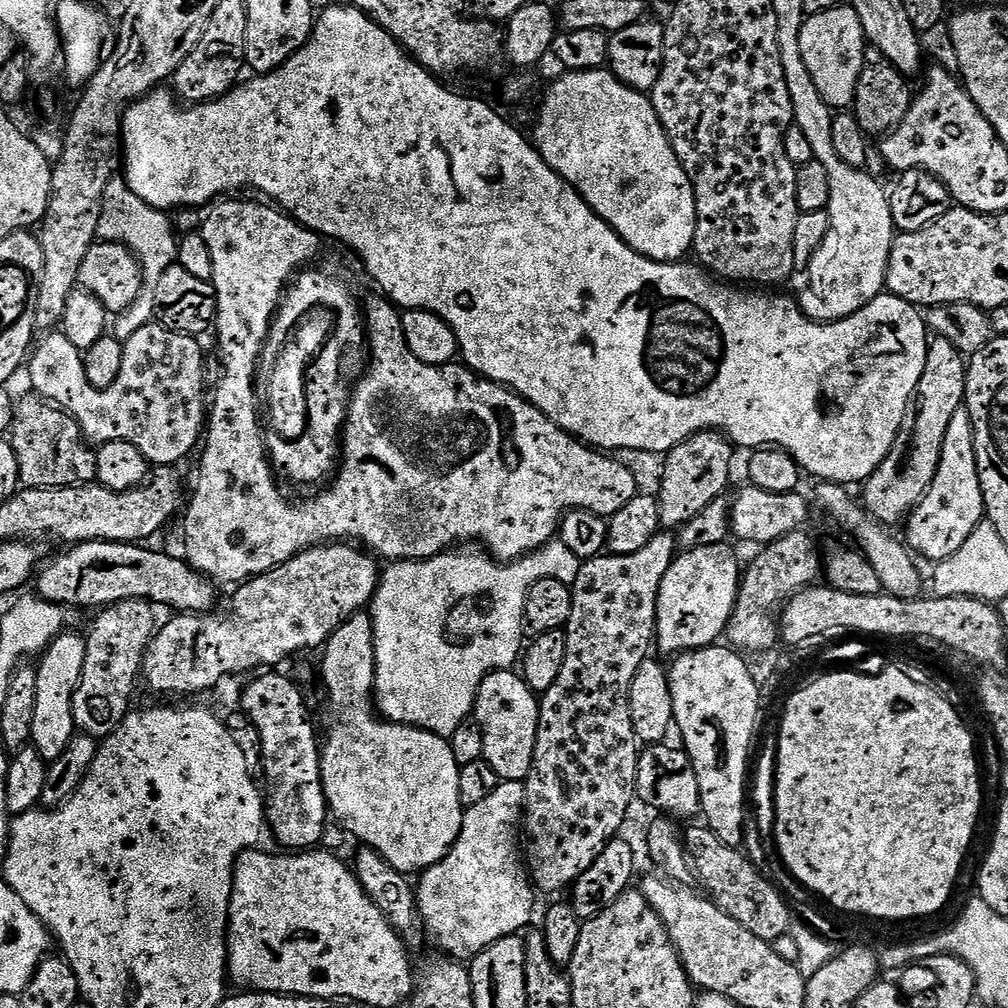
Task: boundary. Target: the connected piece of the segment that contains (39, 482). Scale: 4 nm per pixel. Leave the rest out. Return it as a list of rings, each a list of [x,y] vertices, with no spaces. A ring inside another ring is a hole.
[[[35,394],[16,400],[10,443],[24,488],[74,488],[96,480],[96,453],[85,440],[80,425],[59,407]]]

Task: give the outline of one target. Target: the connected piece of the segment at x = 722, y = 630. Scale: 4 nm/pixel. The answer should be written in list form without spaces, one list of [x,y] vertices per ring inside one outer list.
[[[731,543],[702,546],[701,548],[681,551],[672,561],[670,570],[666,570],[666,578],[662,578],[662,586],[658,590],[656,603],[655,647],[667,658],[675,658],[685,652],[697,652],[699,648],[710,648],[717,643],[721,635],[727,633],[731,622],[732,611],[737,597],[740,596],[742,567],[735,556]]]

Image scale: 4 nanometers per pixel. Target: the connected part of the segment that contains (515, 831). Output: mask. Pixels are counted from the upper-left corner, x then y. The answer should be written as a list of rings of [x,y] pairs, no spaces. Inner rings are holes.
[[[518,780],[497,783],[494,794],[464,813],[462,830],[454,846],[434,866],[419,877],[415,885],[420,922],[427,939],[437,944],[443,955],[461,962],[471,961],[482,950],[507,936],[523,933],[532,920],[537,893],[530,883],[525,857],[522,855],[522,817],[524,786]]]

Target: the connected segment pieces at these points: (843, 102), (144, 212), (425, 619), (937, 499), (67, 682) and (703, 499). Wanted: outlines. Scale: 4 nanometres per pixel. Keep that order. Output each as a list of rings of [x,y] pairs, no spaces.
[[[837,6],[825,12],[813,12],[807,17],[800,35],[802,58],[818,94],[833,110],[848,110],[853,107],[856,98],[858,78],[862,74],[866,41],[862,22],[851,6]]]
[[[114,176],[107,184],[106,194],[103,196],[102,214],[99,215],[97,237],[107,243],[126,245],[140,261],[144,274],[143,288],[138,298],[115,319],[117,320],[115,326],[113,323],[112,334],[121,343],[127,341],[131,334],[136,334],[142,326],[155,319],[154,290],[157,289],[158,280],[165,270],[179,257],[177,256],[177,233],[171,217],[169,220],[167,216],[169,215],[165,211],[151,208],[142,202],[130,191],[123,177]]]
[[[553,538],[544,547],[536,552],[520,557],[511,562],[497,562],[493,557],[480,552],[464,552],[468,550],[449,550],[441,555],[432,556],[428,560],[405,560],[392,562],[383,569],[380,586],[372,597],[370,615],[372,629],[374,630],[374,658],[376,659],[376,683],[374,685],[374,704],[379,715],[393,724],[408,724],[412,728],[421,728],[423,732],[433,732],[436,736],[451,738],[454,730],[462,726],[464,721],[473,715],[476,706],[476,695],[482,686],[482,682],[492,672],[503,672],[513,667],[512,663],[519,661],[522,649],[525,647],[526,629],[524,627],[524,607],[526,606],[526,594],[534,582],[554,578],[563,584],[571,585],[578,578],[581,560],[572,553],[570,546],[566,546]]]
[[[961,406],[954,418],[950,418],[934,482],[924,493],[911,516],[907,517],[907,547],[917,557],[925,556],[926,559],[932,560],[931,562],[948,560],[952,555],[958,554],[958,550],[974,534],[975,528],[985,516],[984,495],[978,478],[978,462],[974,450],[972,419],[967,408]]]
[[[71,630],[65,631],[63,634],[56,637],[52,641],[51,646],[39,657],[38,667],[36,668],[36,673],[38,674],[38,703],[34,705],[34,726],[32,727],[32,739],[30,741],[31,747],[34,747],[38,750],[38,754],[46,761],[54,761],[58,759],[59,756],[68,749],[68,744],[71,742],[73,736],[77,735],[78,729],[76,723],[74,722],[74,694],[78,690],[78,682],[82,678],[82,668],[86,662],[86,646],[84,645],[85,637],[83,635],[75,636]]]
[[[715,430],[694,434],[689,440],[667,452],[663,457],[664,473],[660,476],[660,492],[658,491],[659,518],[665,529],[679,529],[702,512],[712,500],[725,493],[724,487],[732,476],[732,452],[734,453],[734,448],[728,437]]]

